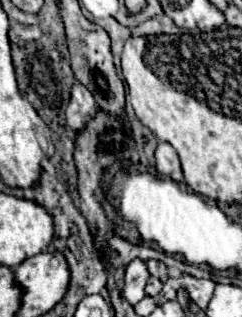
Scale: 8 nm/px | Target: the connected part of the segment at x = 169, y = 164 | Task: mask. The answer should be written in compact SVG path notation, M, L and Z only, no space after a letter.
M159 142L155 150L155 168L163 176L171 176L175 182L183 182L183 172L179 164L179 156L171 144Z

